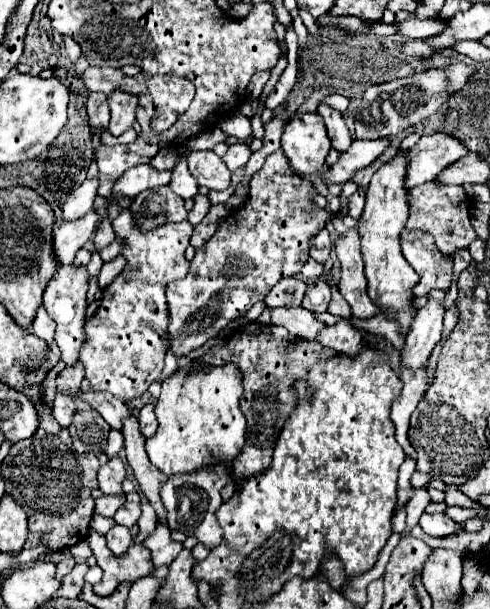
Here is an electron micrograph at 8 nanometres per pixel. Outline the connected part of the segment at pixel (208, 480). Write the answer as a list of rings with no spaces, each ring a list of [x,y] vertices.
[[[223,462],[201,466],[199,470],[189,472],[189,474],[171,476],[161,488],[161,500],[167,508],[169,528],[181,530],[187,536],[195,536],[205,546],[215,548],[223,536],[223,530],[219,528],[217,518],[215,518],[215,510],[223,504],[219,492],[229,482],[229,478],[231,478],[231,472],[227,470],[227,466],[223,466]]]

